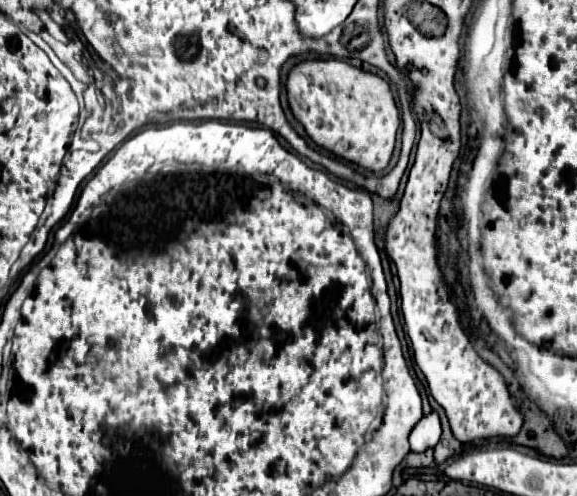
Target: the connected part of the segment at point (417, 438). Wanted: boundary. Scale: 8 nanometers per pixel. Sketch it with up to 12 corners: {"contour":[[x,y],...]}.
{"contour":[[435,411],[423,415],[409,435],[411,451],[437,445],[441,423]]}

